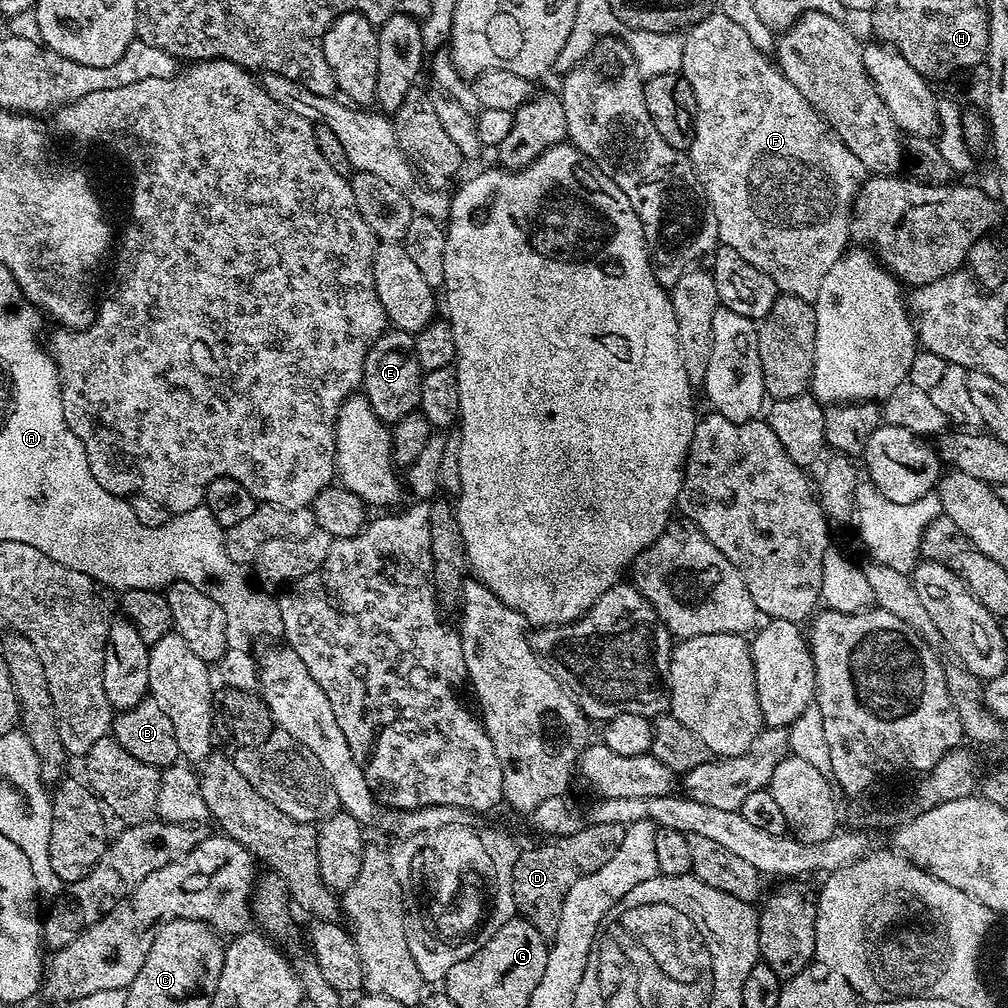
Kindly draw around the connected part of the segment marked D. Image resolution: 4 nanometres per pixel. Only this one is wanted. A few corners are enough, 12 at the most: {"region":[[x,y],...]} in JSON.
{"region":[[625,825],[524,848],[513,868],[517,913],[555,936],[578,878],[606,866]]}

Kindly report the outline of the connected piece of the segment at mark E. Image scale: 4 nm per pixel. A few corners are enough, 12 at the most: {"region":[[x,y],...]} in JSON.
{"region":[[411,333],[368,350],[361,387],[380,420],[420,407],[423,371]]}

